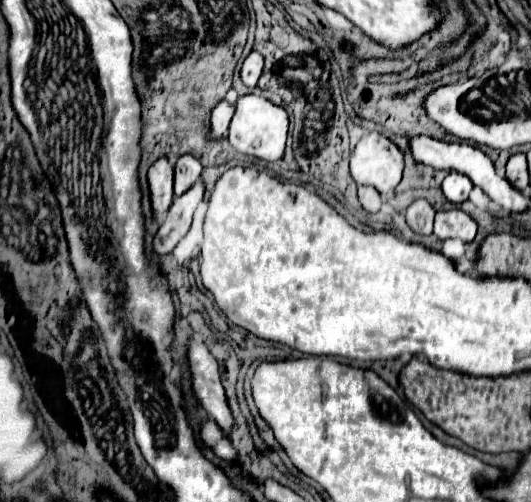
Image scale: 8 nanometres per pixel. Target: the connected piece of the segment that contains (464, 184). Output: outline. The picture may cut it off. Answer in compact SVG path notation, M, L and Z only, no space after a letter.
M450 172L442 182L442 190L444 190L446 198L454 204L460 204L460 202L468 200L468 194L470 194L472 186L474 184L470 182L470 178L466 178L460 172Z

